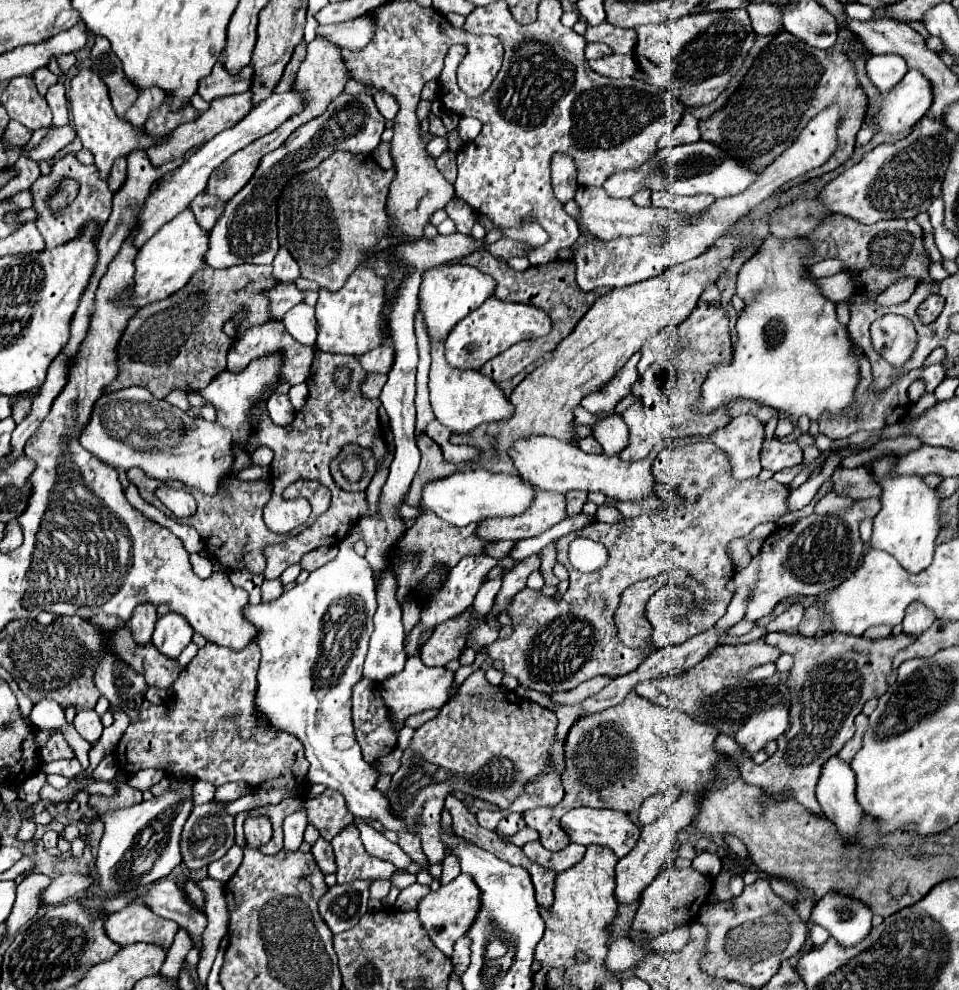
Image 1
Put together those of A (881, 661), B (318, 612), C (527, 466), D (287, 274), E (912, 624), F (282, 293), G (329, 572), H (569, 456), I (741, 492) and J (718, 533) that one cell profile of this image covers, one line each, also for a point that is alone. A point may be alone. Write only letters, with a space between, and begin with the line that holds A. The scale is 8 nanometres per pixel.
A
B G
C H
D
E
F
I J

